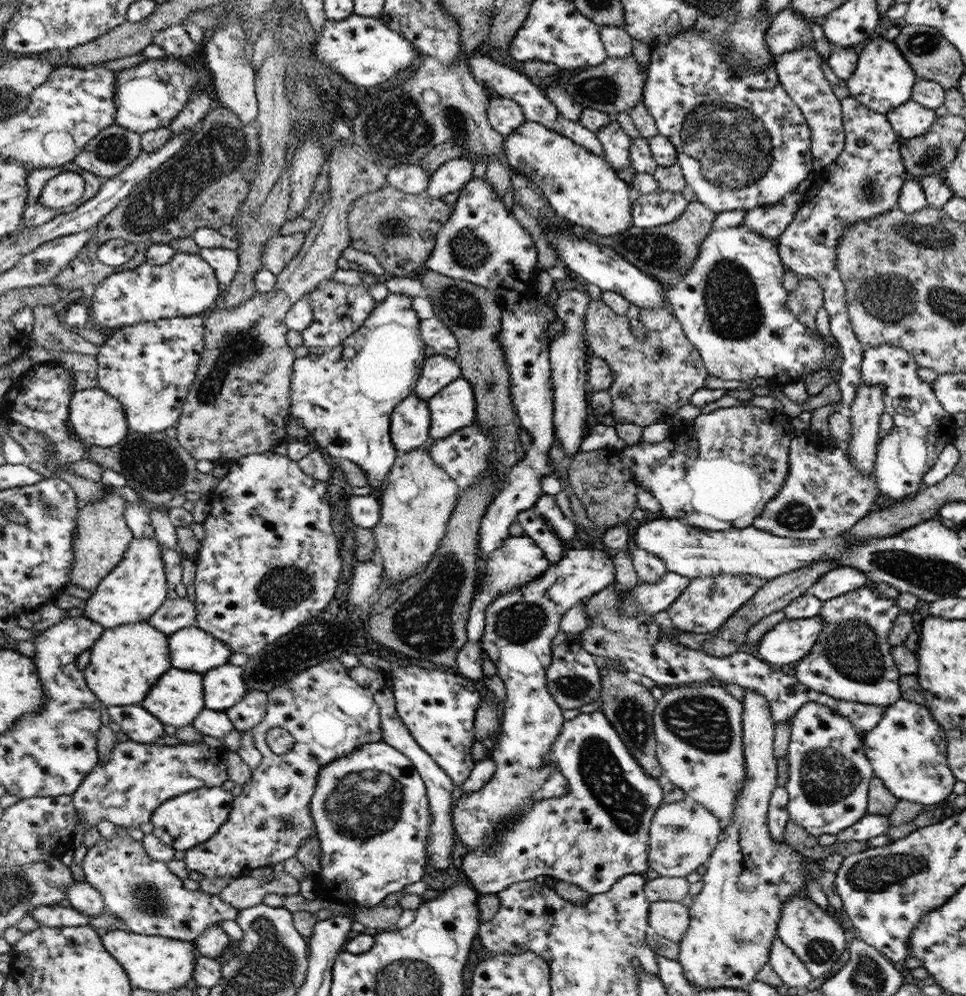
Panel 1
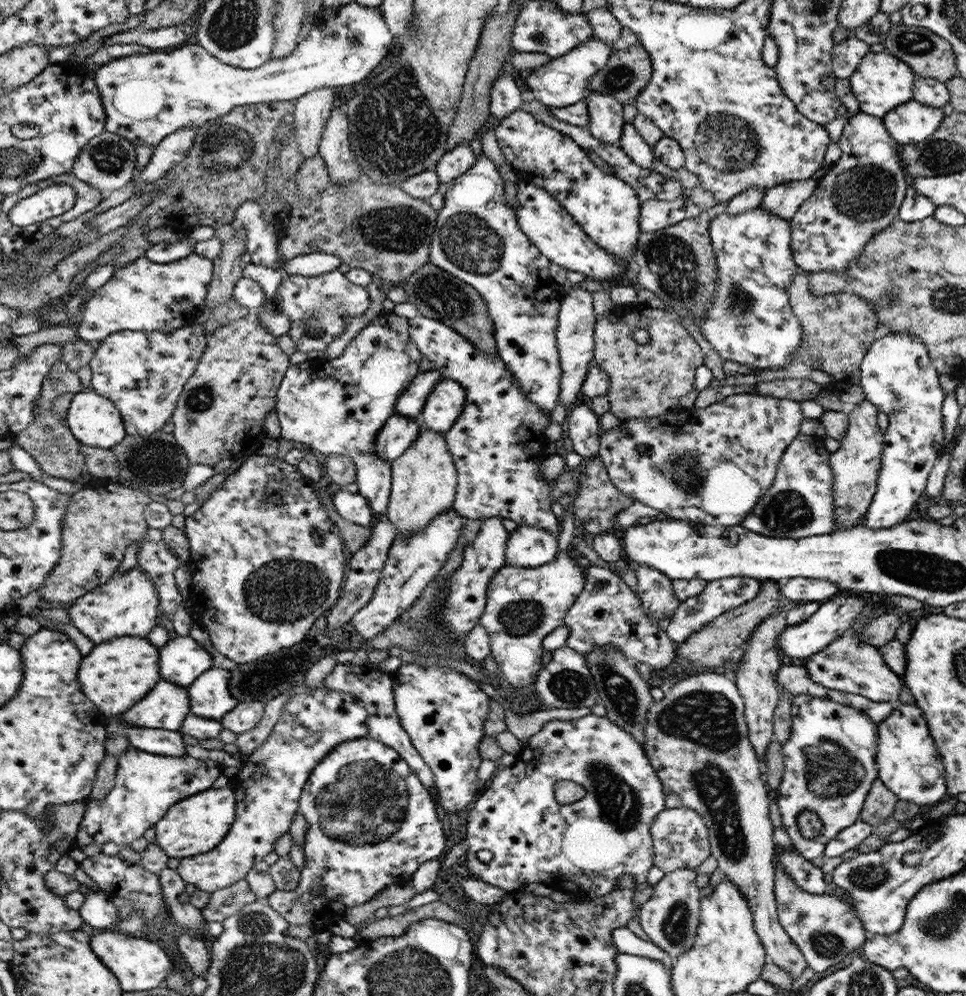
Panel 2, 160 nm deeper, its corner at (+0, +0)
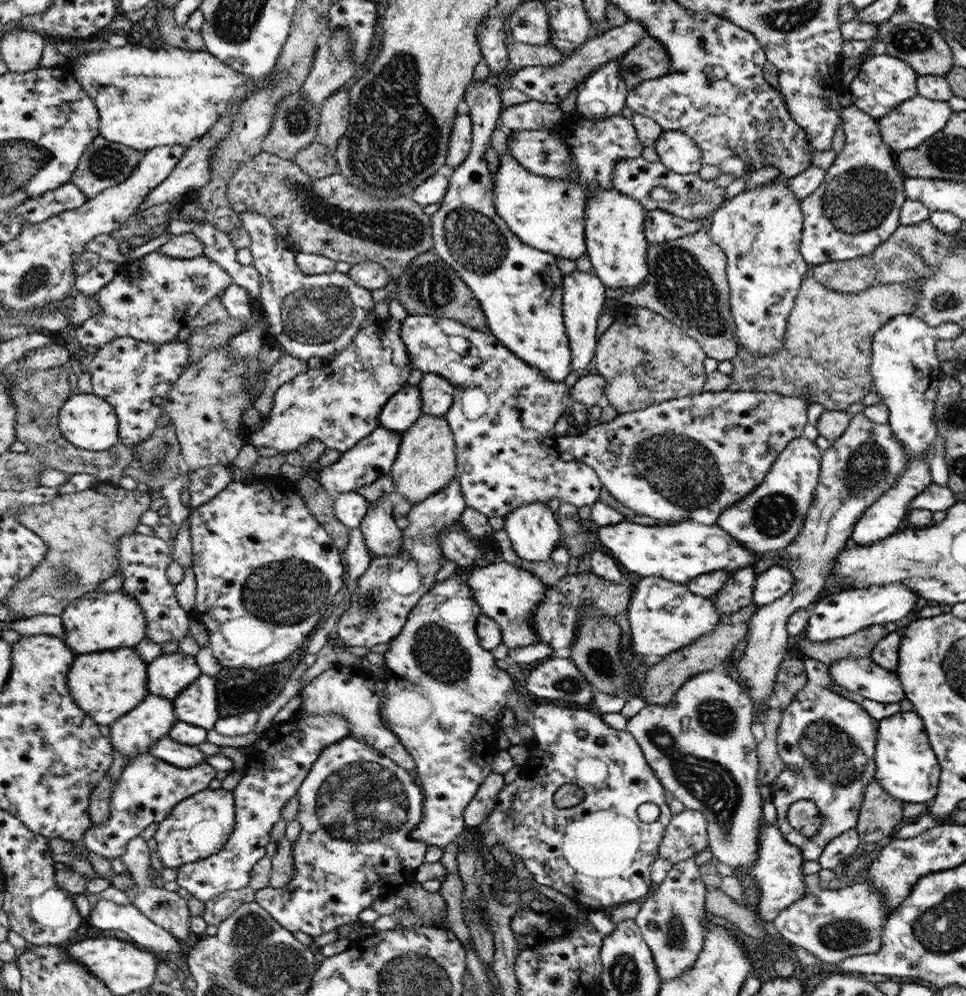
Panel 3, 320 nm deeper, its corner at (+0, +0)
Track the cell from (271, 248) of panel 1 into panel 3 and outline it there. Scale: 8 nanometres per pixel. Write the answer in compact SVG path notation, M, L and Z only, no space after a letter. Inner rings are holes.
M262 152L242 165L232 178L227 194L236 213L258 213L270 219L271 225L279 231L292 251L320 254L350 265L364 261L381 264L391 276L393 285L419 254L434 250L432 218L424 213L423 207L410 195L372 198L370 194L352 188L340 172L324 178L312 178L294 161L272 153Z

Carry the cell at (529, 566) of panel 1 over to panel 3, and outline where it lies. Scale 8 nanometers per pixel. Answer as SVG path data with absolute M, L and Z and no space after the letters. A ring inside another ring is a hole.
M532 501L518 509L511 510L504 519L503 529L508 533L510 542L516 555L522 560L538 562L548 560L561 545L564 534L558 524L558 517L552 512L548 503Z

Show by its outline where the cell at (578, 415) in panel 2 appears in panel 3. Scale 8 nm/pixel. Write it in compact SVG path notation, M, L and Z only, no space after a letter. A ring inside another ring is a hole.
M408 315L402 322L402 339L410 353L411 366L423 373L443 375L460 392L444 418L456 440L459 473L456 480L466 499L467 507L487 517L505 517L511 510L532 501L548 503L553 498L572 506L593 505L602 492L598 472L586 464L560 460L554 446L554 426L562 412L570 411L570 423L588 430L593 422L588 408L578 404L564 381L552 382L541 370L531 367L499 341L490 330L479 331L451 318L435 315Z

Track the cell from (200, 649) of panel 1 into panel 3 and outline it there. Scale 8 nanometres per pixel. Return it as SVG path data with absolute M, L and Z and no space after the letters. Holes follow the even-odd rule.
M176 653L161 654L148 666L149 690L151 694L160 694L174 700L198 680L200 667L195 657Z

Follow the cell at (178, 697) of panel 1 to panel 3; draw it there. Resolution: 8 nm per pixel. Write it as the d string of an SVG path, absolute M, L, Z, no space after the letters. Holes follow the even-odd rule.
M148 694L135 709L124 714L118 721L114 721L110 727L111 741L115 749L121 752L124 758L132 758L134 754L149 753L149 749L155 742L166 736L173 728L176 720L174 702L170 698L164 698L160 694Z

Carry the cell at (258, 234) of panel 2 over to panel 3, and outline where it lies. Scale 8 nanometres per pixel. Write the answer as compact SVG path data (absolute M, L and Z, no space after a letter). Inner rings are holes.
M240 213L242 227L252 240L249 249L253 256L254 268L260 273L261 295L260 311L263 313L271 341L276 343L284 354L307 361L309 358L325 359L334 352L340 353L350 346L360 330L362 320L374 308L372 294L367 287L360 286L349 274L334 271L328 274L304 274L295 263L295 251L292 251L279 231L271 225L270 219L258 213Z

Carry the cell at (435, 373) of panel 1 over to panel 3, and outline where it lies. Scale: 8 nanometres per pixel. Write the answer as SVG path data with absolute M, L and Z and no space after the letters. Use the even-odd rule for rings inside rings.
M406 384L399 390L381 413L380 426L403 433L411 429L423 414L422 393L418 386Z

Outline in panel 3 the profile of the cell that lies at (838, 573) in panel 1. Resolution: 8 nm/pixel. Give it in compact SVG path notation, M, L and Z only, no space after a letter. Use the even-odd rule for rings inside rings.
M772 565L755 575L752 601L758 607L769 605L791 591L794 584L793 574L780 565Z

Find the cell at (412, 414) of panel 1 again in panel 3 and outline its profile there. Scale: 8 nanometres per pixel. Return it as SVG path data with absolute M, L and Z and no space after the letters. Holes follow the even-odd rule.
M379 426L369 437L356 445L353 449L341 454L332 466L322 467L316 481L320 487L338 492L352 492L360 487L372 485L377 479L391 473L396 457L399 457L402 448L403 433L390 431L384 426Z

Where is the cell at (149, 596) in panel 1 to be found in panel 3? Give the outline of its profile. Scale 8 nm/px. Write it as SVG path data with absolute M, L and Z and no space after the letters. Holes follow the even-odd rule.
M121 588L114 592L107 592L96 589L91 593L87 593L83 597L72 601L61 614L64 627L63 638L65 639L71 650L77 655L90 654L100 652L101 650L114 650L119 648L133 648L144 637L147 636L147 617L143 613L142 606L139 605L135 595L128 594L126 590Z

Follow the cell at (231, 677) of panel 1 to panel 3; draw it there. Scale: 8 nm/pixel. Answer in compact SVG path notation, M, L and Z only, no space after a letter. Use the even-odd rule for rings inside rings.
M201 674L197 681L192 682L191 687L173 700L176 717L192 726L214 729L220 718L216 693L215 677Z

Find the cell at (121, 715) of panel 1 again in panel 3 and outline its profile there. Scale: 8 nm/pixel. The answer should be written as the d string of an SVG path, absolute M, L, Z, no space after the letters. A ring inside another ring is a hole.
M164 736L155 742L149 749L149 754L158 756L178 767L198 766L205 762L206 757L197 745L190 746L176 742L174 738L169 736Z

